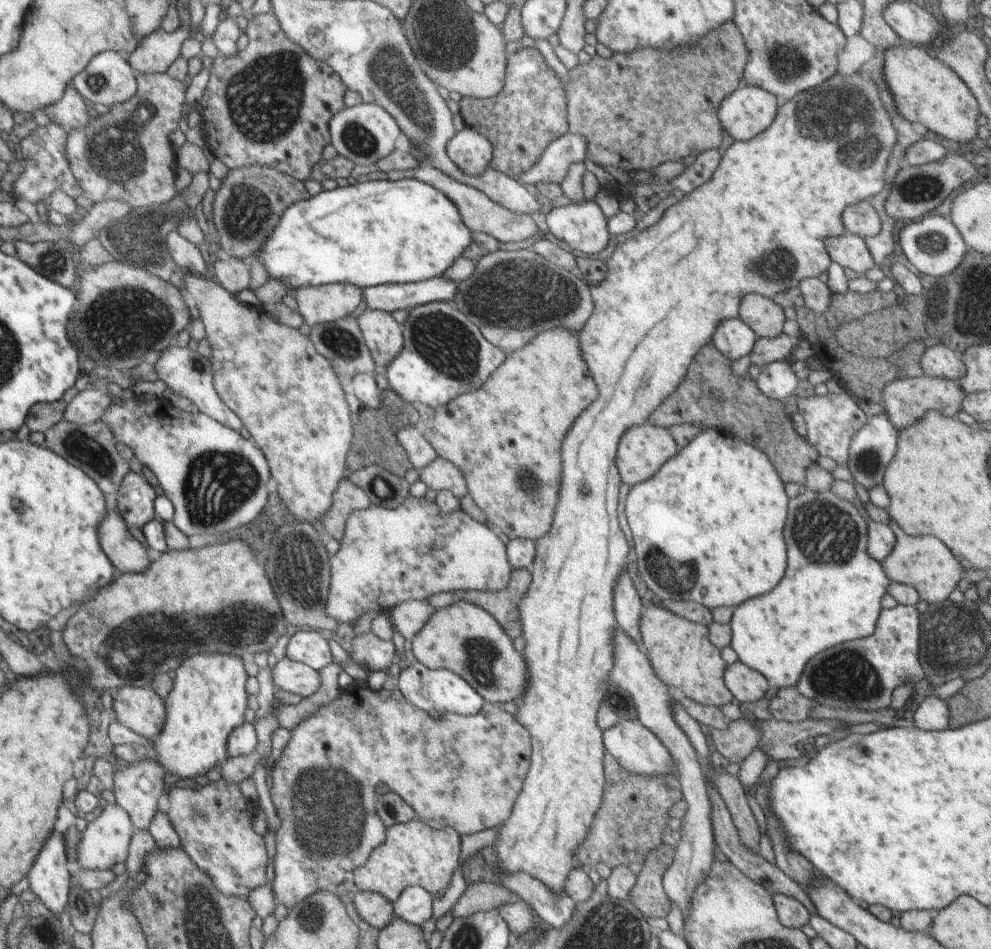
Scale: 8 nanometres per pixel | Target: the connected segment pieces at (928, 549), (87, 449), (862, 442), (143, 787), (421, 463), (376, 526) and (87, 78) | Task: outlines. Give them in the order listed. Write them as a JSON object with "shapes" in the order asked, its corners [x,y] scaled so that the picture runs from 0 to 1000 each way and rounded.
{"shapes":[[[[900,548],[896,554],[904,567],[903,577],[889,593],[897,612],[920,617],[926,624],[927,630],[936,634],[937,638],[955,633],[966,620],[967,613],[974,608],[973,601],[963,584],[942,565],[916,564]]],[[[68,444],[59,445],[46,456],[43,471],[65,483],[70,489],[81,493],[90,504],[93,504],[105,521],[117,521],[122,509],[130,499],[130,487],[125,486],[119,477],[118,467],[103,444],[94,447],[79,448]]],[[[883,437],[875,443],[875,447],[866,453],[857,467],[855,491],[860,501],[859,508],[866,508],[877,518],[883,512],[891,510],[891,503],[895,490],[900,486],[905,474],[907,455],[896,446],[894,438]]],[[[151,799],[117,811],[117,846],[130,858],[136,872],[150,874],[157,861],[159,843],[165,837],[165,820],[163,807]]],[[[411,446],[410,451],[400,458],[406,472],[412,477],[412,484],[418,494],[424,495],[441,483],[441,477],[434,466],[429,464],[424,449]]],[[[413,522],[401,535],[374,532],[371,536],[355,540],[343,573],[341,583],[333,586],[332,628],[323,647],[340,652],[351,663],[371,644],[385,647],[412,632],[429,633],[436,626],[462,622],[511,621],[518,603],[512,590],[511,574],[498,563],[494,550],[484,552],[465,535],[457,542],[447,542],[439,529],[432,529],[428,524]]],[[[106,54],[91,63],[89,71],[75,80],[72,92],[92,111],[115,113],[138,100],[137,80],[129,60]]]]}

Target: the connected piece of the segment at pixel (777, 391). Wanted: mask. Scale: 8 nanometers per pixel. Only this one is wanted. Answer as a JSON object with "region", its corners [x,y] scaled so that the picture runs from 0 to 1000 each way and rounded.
{"region":[[[783,380],[770,386],[768,391],[763,405],[774,419],[789,424],[790,420],[803,415],[805,399],[797,385]]]}

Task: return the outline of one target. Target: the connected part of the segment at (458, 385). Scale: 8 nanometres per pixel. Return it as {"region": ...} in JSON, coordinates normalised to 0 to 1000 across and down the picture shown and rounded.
{"region":[[[439,317],[412,328],[412,337],[406,344],[406,370],[384,391],[392,399],[393,410],[408,420],[412,428],[426,424],[442,432],[459,418],[485,409],[512,377],[505,367],[490,358],[468,329],[456,325],[452,317]]]}

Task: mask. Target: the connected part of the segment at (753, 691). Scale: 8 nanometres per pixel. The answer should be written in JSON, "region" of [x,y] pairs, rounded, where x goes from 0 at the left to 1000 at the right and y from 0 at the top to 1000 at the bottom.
{"region":[[[746,697],[733,704],[731,718],[740,736],[749,741],[764,740],[776,727],[776,720],[767,708]]]}

